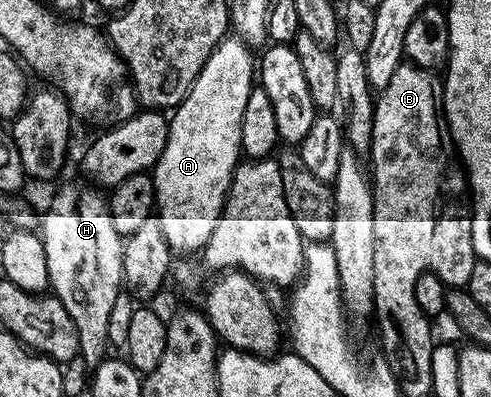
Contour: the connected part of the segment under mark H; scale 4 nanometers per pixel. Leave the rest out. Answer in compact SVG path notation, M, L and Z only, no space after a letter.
M69 184L58 190L57 197L40 217L39 235L47 250L52 295L63 302L67 314L71 314L71 322L75 322L80 355L85 357L86 364L96 366L106 359L105 348L110 347L108 323L115 298L123 292L125 246L111 224L108 199L96 187L85 184Z

